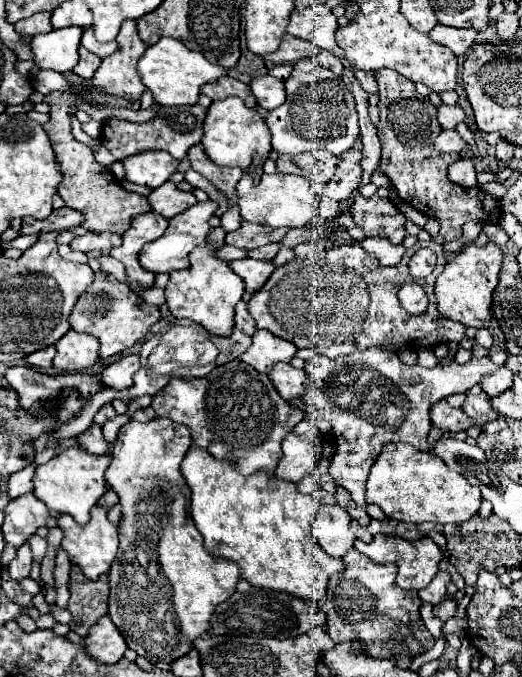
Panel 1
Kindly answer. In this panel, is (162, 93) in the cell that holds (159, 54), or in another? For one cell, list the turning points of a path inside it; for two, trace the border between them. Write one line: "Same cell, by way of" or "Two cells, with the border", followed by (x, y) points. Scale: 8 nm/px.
Same cell, by way of (175, 63), (164, 94)

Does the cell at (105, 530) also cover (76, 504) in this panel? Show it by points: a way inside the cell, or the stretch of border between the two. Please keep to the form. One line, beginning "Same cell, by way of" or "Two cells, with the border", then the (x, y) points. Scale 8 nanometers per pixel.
Two cells, with the border (61, 514), (68, 514), (72, 519), (75, 519), (75, 522), (83, 525), (91, 520), (91, 510), (98, 505)

